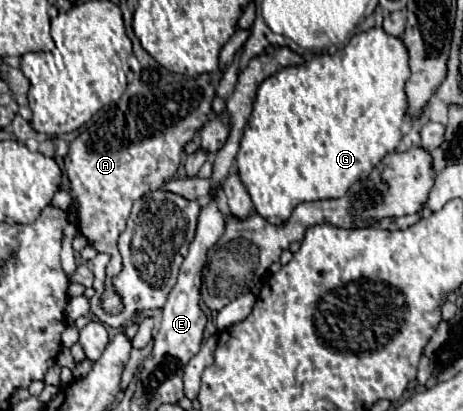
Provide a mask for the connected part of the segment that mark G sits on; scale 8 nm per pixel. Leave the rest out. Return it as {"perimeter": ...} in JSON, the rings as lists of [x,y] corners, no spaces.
{"perimeter":[[[373,27],[369,31],[359,31],[351,37],[351,41],[339,49],[337,53],[319,53],[315,55],[309,63],[305,61],[303,65],[297,67],[285,67],[279,73],[271,75],[269,79],[265,79],[257,91],[255,103],[253,103],[253,113],[245,125],[245,133],[241,139],[241,149],[237,153],[237,171],[241,181],[245,183],[251,201],[255,205],[255,211],[267,219],[273,225],[281,225],[289,219],[291,211],[295,209],[295,205],[303,203],[303,201],[317,201],[317,199],[337,199],[343,197],[347,193],[347,189],[361,177],[365,177],[387,153],[391,153],[399,141],[401,141],[401,125],[403,125],[403,117],[407,113],[407,95],[403,91],[407,79],[409,79],[409,53],[407,53],[407,45],[403,45],[403,41],[399,37],[393,37],[389,33],[385,33],[383,27]]]}

